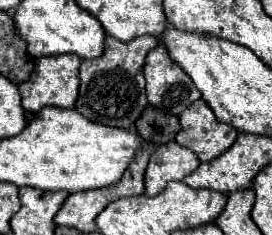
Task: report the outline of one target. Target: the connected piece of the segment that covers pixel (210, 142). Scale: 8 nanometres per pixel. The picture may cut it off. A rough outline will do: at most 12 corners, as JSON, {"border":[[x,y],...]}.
{"border":[[197,99],[179,117],[177,143],[201,161],[227,151],[237,129]]}

